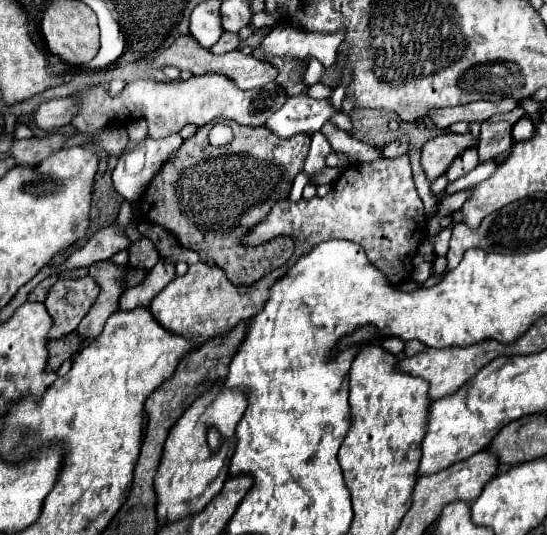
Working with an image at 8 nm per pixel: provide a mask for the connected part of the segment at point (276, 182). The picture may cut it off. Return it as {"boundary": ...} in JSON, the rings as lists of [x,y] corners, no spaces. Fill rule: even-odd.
{"boundary":[[[219,119],[213,121],[213,125],[205,125],[199,127],[199,131],[183,141],[183,145],[179,147],[179,151],[175,151],[175,155],[171,155],[167,159],[167,163],[159,169],[159,173],[153,177],[153,181],[147,185],[147,189],[143,191],[141,199],[139,199],[139,213],[145,221],[151,221],[159,227],[163,227],[165,231],[169,231],[179,243],[181,247],[193,249],[199,253],[201,261],[215,261],[225,275],[229,277],[231,283],[235,285],[251,285],[255,281],[259,281],[263,275],[267,275],[269,271],[285,265],[289,261],[289,257],[293,255],[293,239],[291,237],[275,237],[267,243],[255,245],[255,247],[247,247],[243,245],[243,235],[263,223],[263,219],[269,215],[271,207],[277,201],[283,201],[289,197],[293,179],[297,177],[297,173],[303,169],[305,157],[307,157],[307,147],[309,147],[309,135],[295,135],[289,139],[277,137],[271,131],[267,131],[267,127],[243,127],[235,121],[227,121],[227,119]],[[215,123],[225,123],[233,129],[233,141],[223,145],[223,147],[213,147],[207,139],[211,127]]]}

